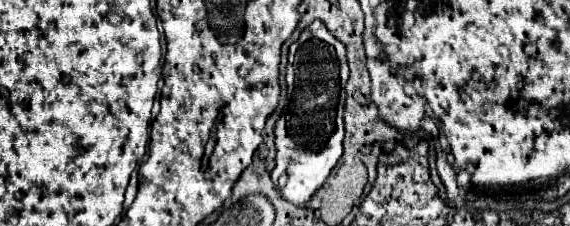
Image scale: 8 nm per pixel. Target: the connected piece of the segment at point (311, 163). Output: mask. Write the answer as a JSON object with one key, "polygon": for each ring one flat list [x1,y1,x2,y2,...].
{"polygon":[[315,20,309,28,305,28,303,32,301,32,301,36,299,36,299,40,297,42,293,42,291,46,289,46,289,64,287,64,287,84,289,84,289,106,287,106,287,112,285,114,281,114,281,118,277,120,277,126,275,126,275,146,277,146,277,166,275,166,275,170,271,172,271,178,273,178,273,184,281,190,281,194,283,194,283,198,285,200,289,200,291,204,295,204,295,206,303,206,305,202,309,202,309,198,317,192,317,188,327,180,327,176,331,174,331,170,335,168,335,164,337,164,337,160,341,158,341,154,343,154,343,146,341,146,341,142,343,142,343,134,345,134,345,130,343,130,343,104,345,104,345,84,347,84,347,78,349,78,349,66,347,66,347,56,345,56,345,46,327,30,327,26,321,22,321,20]]}

